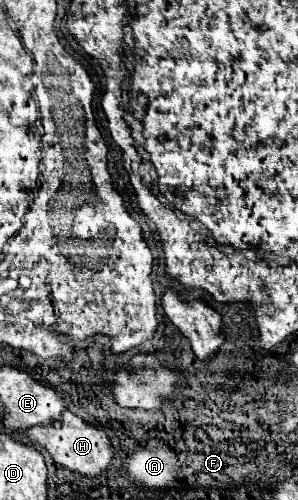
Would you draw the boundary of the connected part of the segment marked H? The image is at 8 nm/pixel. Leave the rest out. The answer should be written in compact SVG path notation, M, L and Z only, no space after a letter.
M65 410L65 414L61 414L59 428L55 428L53 424L51 426L33 426L25 434L33 444L39 444L41 448L45 448L51 454L55 464L61 464L61 466L65 466L73 472L85 474L85 476L101 474L103 470L109 468L109 460L113 458L113 448L107 440L107 434L101 428L85 424L79 416L75 416L69 410Z

